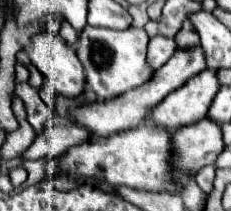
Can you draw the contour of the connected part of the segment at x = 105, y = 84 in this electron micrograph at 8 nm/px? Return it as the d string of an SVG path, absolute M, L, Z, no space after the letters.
M87 26L79 36L77 58L85 68L87 86L101 102L139 88L153 78L153 68L147 64L147 32L143 28L131 26L131 30L105 30Z

